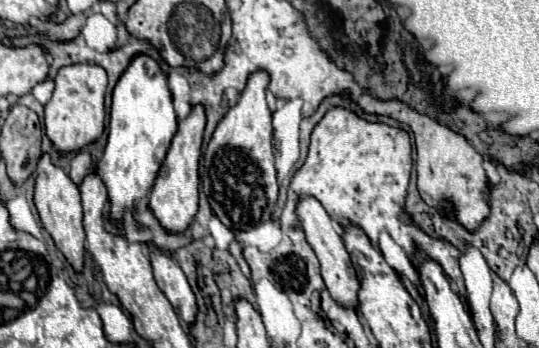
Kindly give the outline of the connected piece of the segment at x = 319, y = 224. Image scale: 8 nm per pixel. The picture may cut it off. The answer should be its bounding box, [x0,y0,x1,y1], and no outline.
[296,196,360,310]

